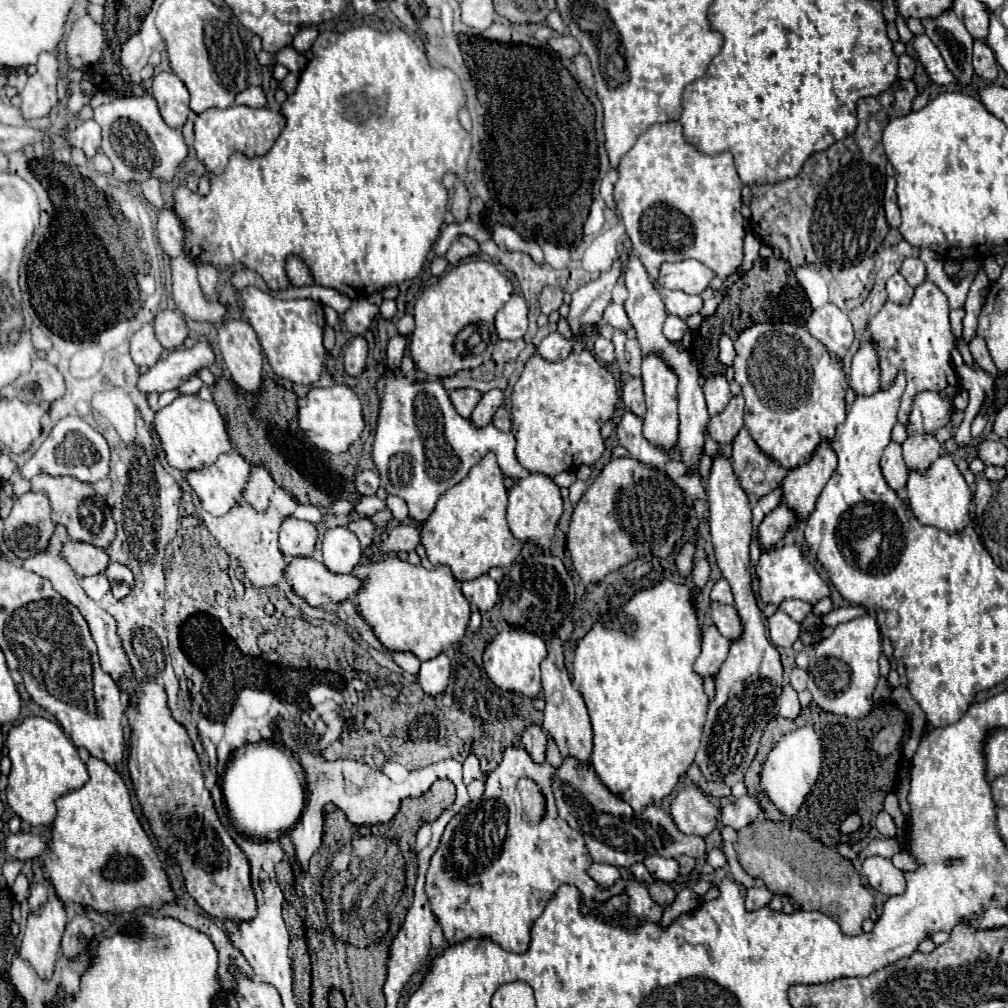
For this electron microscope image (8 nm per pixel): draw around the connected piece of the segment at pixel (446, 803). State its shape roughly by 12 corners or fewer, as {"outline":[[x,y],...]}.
{"outline":[[436,781],[422,797],[404,799],[390,835],[406,859],[412,903],[418,859],[416,833],[436,821],[456,799],[454,783]]}

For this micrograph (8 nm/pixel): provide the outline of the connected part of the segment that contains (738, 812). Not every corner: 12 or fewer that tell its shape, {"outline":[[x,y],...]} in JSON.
{"outline":[[750,795],[722,809],[722,823],[740,831],[760,815]]}

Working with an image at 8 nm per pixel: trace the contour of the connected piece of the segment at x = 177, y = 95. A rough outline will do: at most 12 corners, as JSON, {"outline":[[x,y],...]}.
{"outline":[[166,71],[152,83],[166,125],[180,129],[190,113],[188,89]]}

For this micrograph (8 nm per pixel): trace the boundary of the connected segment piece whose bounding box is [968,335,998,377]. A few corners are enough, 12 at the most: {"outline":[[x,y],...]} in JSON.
{"outline":[[984,337],[968,343],[970,353],[982,369],[992,377],[998,377],[998,369],[986,349]]}

